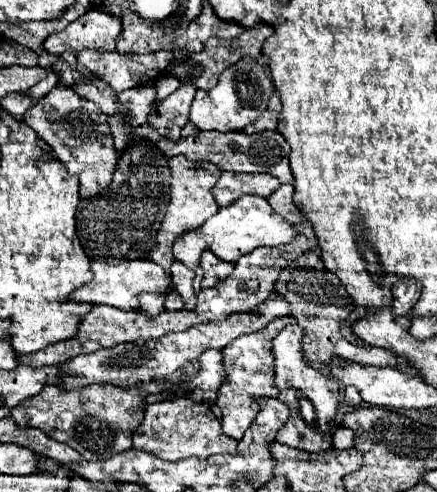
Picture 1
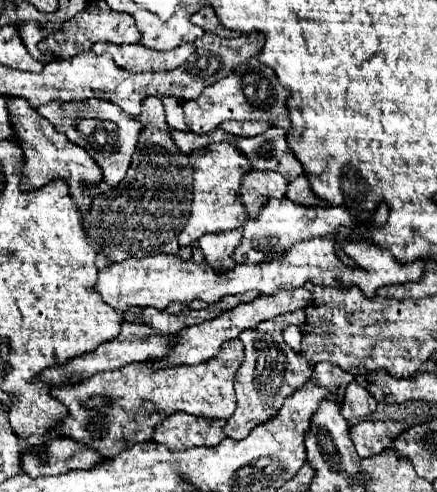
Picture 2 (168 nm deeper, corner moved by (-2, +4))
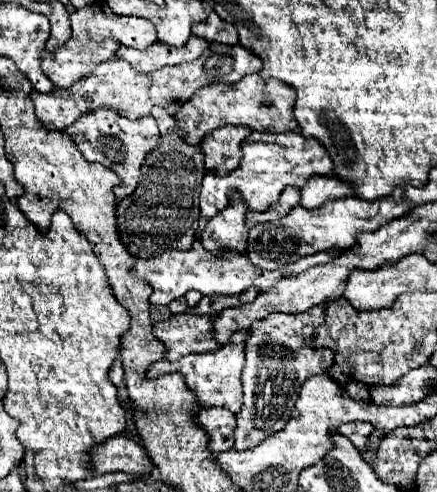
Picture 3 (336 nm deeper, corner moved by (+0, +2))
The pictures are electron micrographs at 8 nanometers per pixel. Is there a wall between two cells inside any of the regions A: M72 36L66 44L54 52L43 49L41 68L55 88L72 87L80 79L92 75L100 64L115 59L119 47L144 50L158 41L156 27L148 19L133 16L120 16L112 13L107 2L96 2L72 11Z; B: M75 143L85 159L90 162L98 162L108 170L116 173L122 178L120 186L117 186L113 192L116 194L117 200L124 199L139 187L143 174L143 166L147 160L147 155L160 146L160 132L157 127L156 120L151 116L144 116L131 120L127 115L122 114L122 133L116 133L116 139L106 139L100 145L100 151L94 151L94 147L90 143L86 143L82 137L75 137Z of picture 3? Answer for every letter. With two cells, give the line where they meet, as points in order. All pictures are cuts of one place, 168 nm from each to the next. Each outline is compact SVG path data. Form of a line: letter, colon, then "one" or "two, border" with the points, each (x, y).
A: one
B: one

